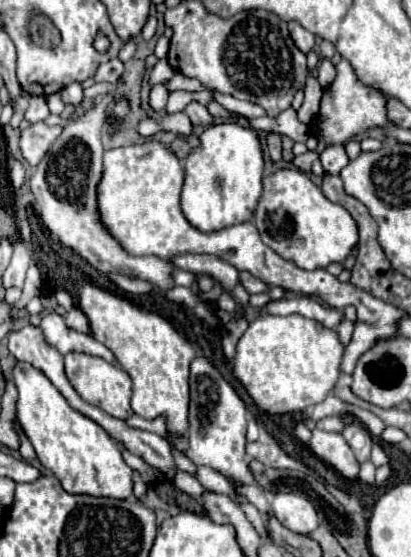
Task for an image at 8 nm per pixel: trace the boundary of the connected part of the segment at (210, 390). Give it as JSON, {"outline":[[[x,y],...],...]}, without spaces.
{"outline":[[[196,357],[190,367],[190,415],[188,415],[188,449],[186,457],[194,465],[208,465],[220,471],[236,491],[236,503],[260,533],[268,537],[264,527],[264,515],[238,491],[240,485],[254,485],[254,475],[246,463],[246,431],[253,414],[244,407],[232,385],[218,373],[218,369],[204,357]]]}

